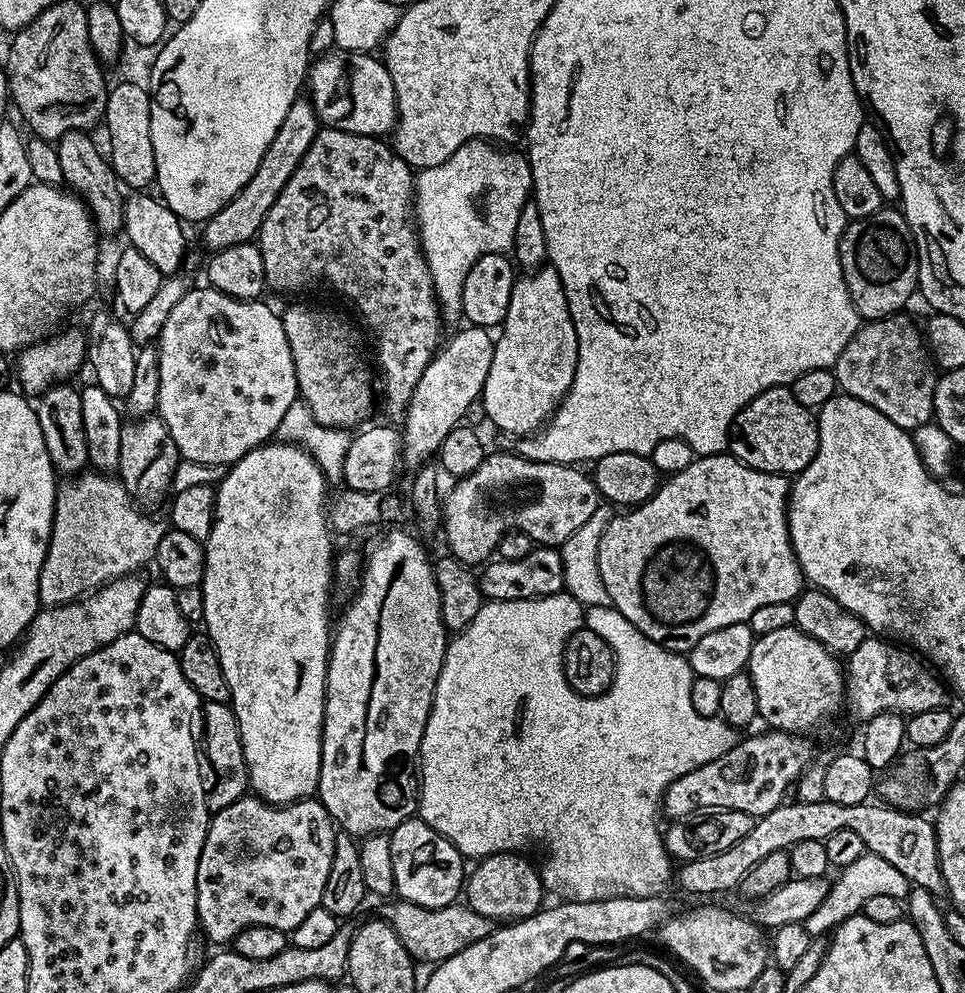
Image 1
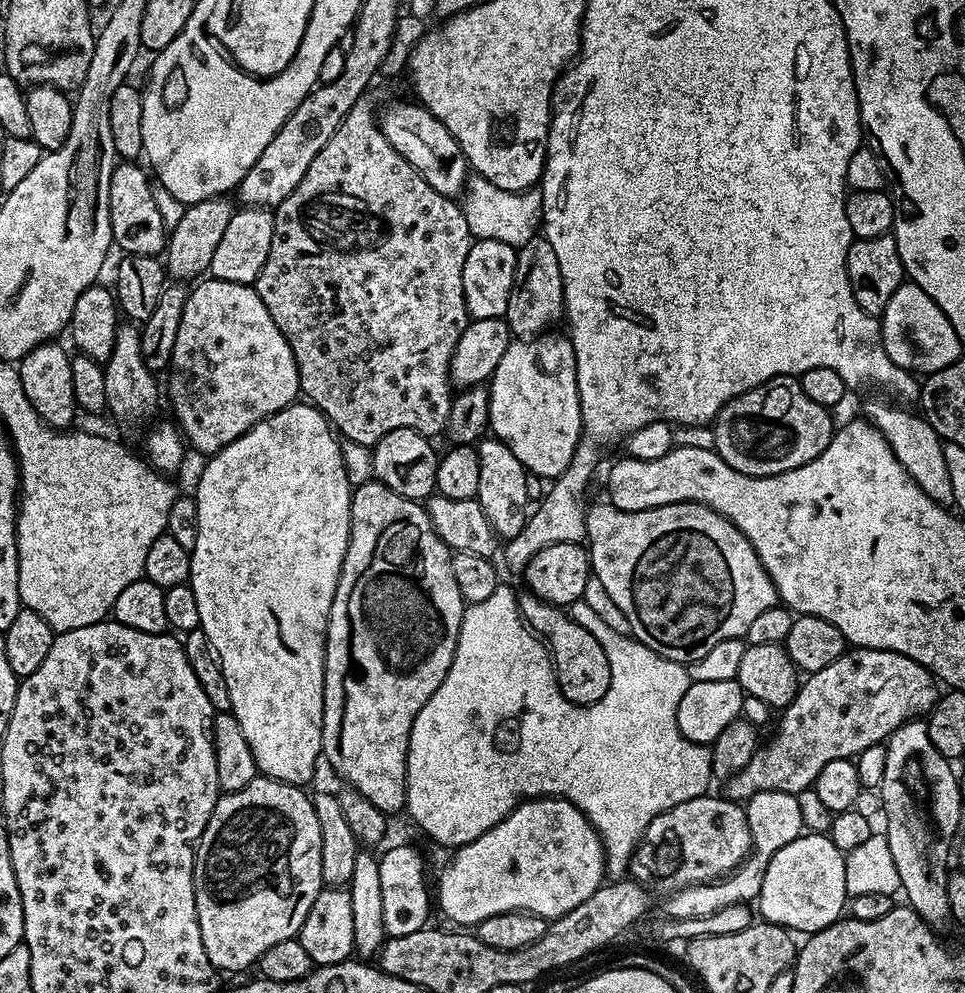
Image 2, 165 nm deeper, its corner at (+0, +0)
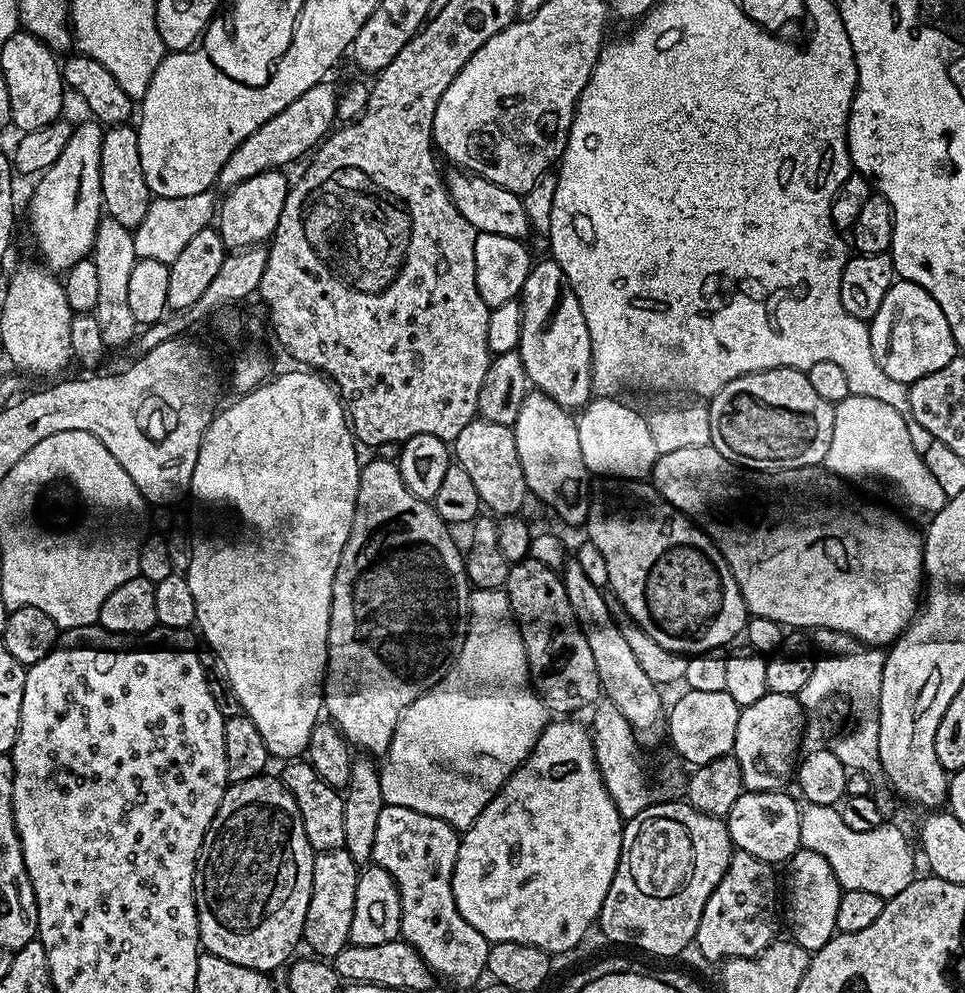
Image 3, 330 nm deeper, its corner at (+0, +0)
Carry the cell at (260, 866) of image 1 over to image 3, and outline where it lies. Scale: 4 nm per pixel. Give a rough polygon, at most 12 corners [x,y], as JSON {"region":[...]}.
{"region":[[229,784],[192,891],[209,956],[265,974],[301,943],[298,802]]}

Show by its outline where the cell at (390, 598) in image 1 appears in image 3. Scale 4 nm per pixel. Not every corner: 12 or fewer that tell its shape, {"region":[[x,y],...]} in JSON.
{"region":[[370,459],[327,719],[380,758],[468,637],[462,548]]}

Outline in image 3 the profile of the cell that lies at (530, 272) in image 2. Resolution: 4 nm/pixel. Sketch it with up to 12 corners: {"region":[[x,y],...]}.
{"region":[[563,283],[522,296],[529,385],[579,410],[594,396],[590,330]]}

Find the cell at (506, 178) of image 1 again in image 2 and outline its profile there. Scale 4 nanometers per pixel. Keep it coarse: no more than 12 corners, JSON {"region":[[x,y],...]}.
{"region":[[469,175],[462,193],[476,240],[518,249],[538,235],[542,194]]}

